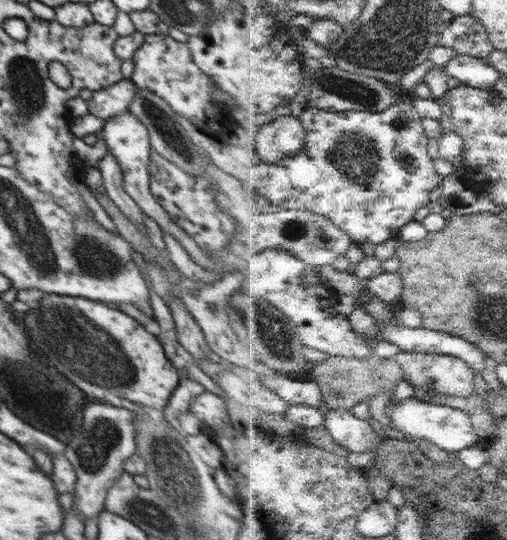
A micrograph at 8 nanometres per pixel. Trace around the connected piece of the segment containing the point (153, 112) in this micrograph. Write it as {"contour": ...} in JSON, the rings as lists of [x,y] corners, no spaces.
{"contour":[[[136,85],[136,98],[129,104],[127,111],[133,113],[137,119],[141,120],[149,130],[150,144],[152,149],[177,167],[184,169],[189,175],[204,175],[204,165],[199,163],[201,160],[199,148],[191,142],[187,131],[177,121],[177,115],[170,105],[155,95],[149,89],[143,89]]]}

